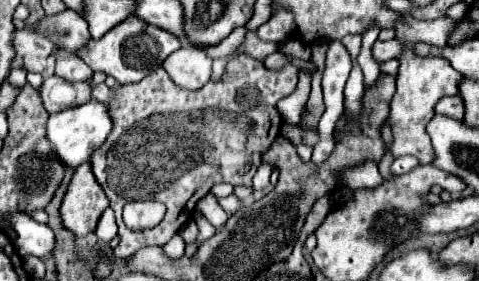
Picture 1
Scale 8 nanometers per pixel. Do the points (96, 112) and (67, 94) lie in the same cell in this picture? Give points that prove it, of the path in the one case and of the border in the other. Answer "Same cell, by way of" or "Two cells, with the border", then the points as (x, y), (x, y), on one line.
Two cells, with the border (50, 114), (65, 112), (65, 109), (77, 108), (79, 107), (79, 105), (84, 105), (85, 103), (91, 101), (92, 98)

